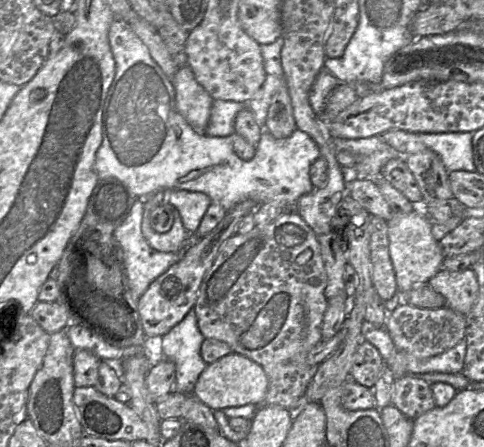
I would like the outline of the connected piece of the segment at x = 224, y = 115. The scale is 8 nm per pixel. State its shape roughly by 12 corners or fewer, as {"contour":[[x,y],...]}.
{"contour":[[214,100],[205,135],[235,133],[245,102]]}

